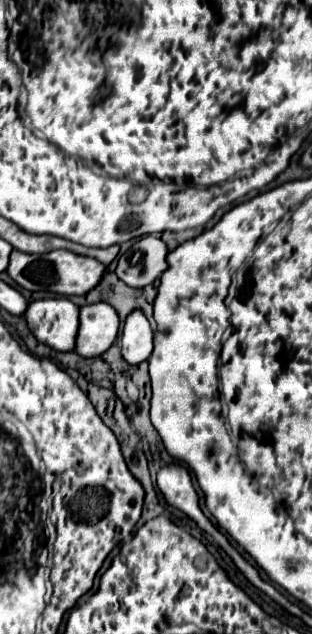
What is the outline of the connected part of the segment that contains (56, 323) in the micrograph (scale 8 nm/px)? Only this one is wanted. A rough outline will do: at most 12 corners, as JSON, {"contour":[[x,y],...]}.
{"contour":[[66,297],[28,303],[24,319],[40,343],[72,351],[78,305]]}

